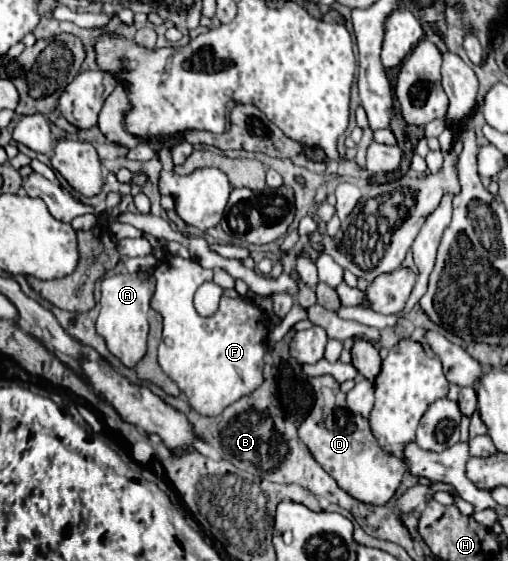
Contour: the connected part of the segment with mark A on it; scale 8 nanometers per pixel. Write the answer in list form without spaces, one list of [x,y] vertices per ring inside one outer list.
[[[146,271],[142,273],[120,273],[114,277],[102,279],[102,299],[100,299],[100,315],[96,321],[96,331],[104,337],[110,353],[118,357],[126,367],[136,367],[136,363],[146,353],[146,337],[148,337],[148,309],[150,297],[154,293],[154,277]]]

